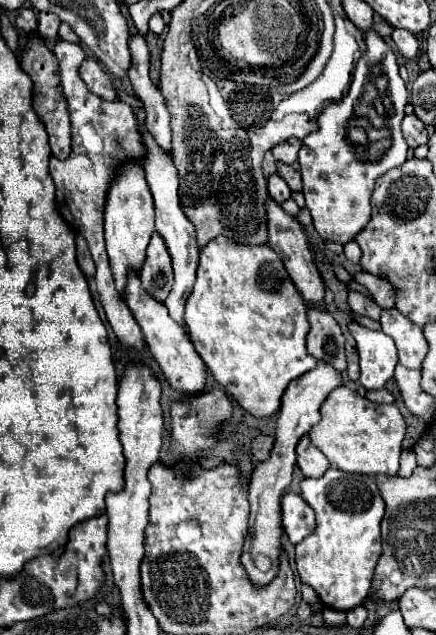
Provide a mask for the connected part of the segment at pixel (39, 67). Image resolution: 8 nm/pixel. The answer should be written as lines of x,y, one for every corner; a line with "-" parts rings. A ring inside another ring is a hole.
30,36
28,48
22,54
22,68
34,82
34,110
38,118
42,120
48,136
50,136
50,148
52,154
58,160
64,160
70,154
70,116
64,106
64,96
60,96
60,86
56,84
56,56
50,52
42,38

